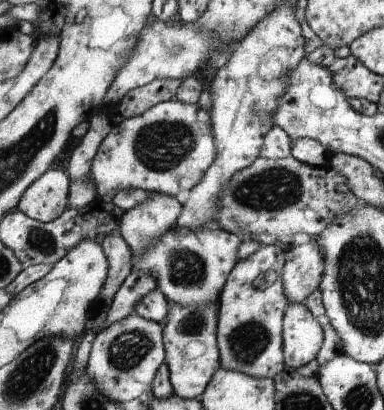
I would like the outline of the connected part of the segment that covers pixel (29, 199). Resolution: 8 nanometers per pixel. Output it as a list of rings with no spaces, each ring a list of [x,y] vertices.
[[[53,167],[30,185],[18,209],[40,221],[54,221],[69,208],[71,185],[67,170]]]

